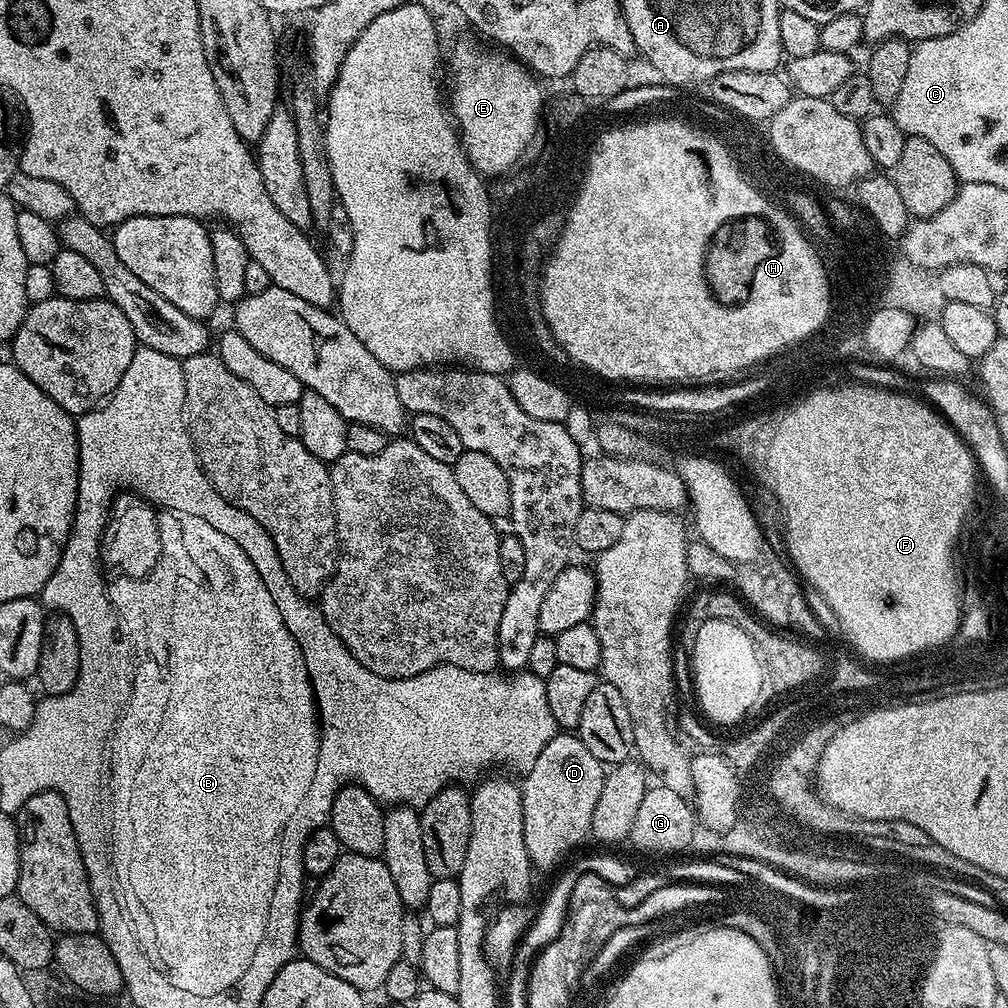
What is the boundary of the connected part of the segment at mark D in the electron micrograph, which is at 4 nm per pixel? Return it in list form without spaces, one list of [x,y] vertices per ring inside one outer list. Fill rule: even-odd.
[[[558,734],[546,742],[546,750],[542,750],[534,766],[523,773],[520,784],[526,854],[533,869],[558,867],[571,848],[589,839],[591,819],[602,795],[605,775],[605,765],[586,750],[579,735]]]

